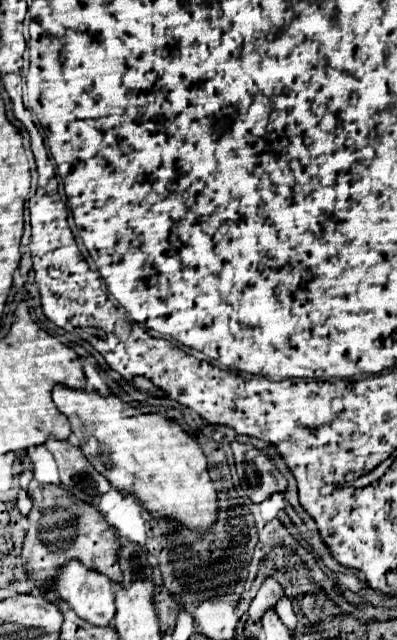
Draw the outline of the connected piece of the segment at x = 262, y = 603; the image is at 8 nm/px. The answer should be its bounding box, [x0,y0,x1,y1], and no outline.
[249,576,281,622]

